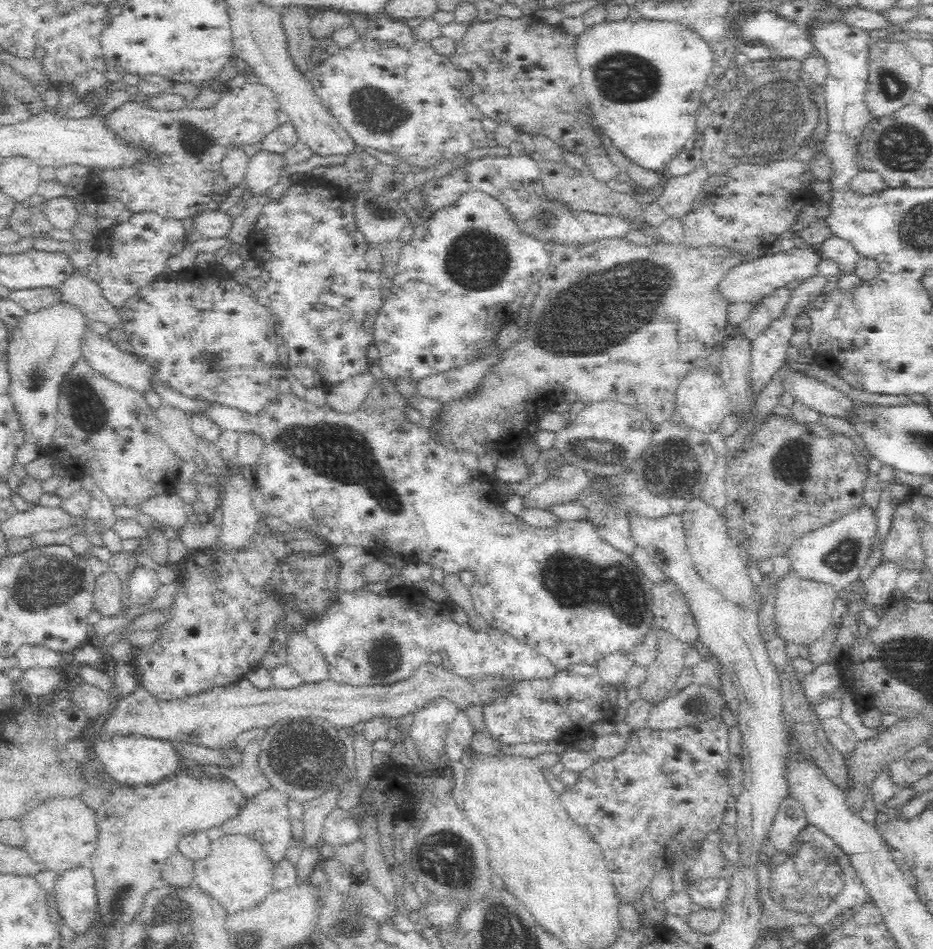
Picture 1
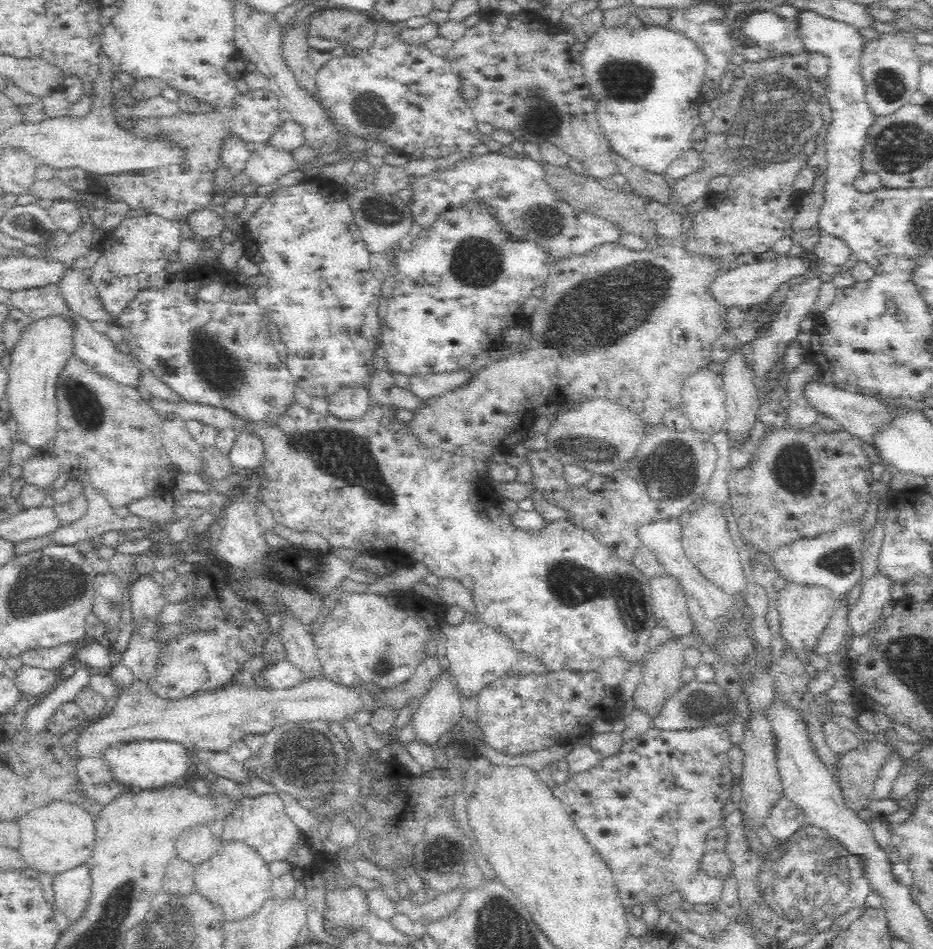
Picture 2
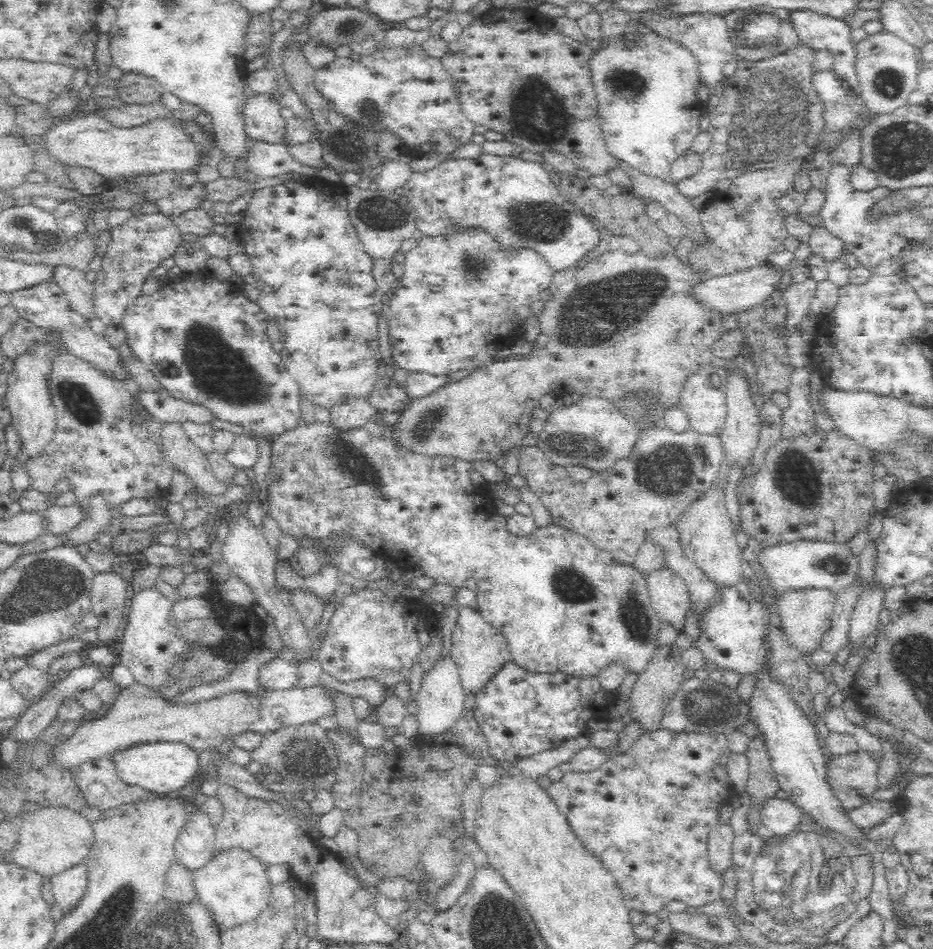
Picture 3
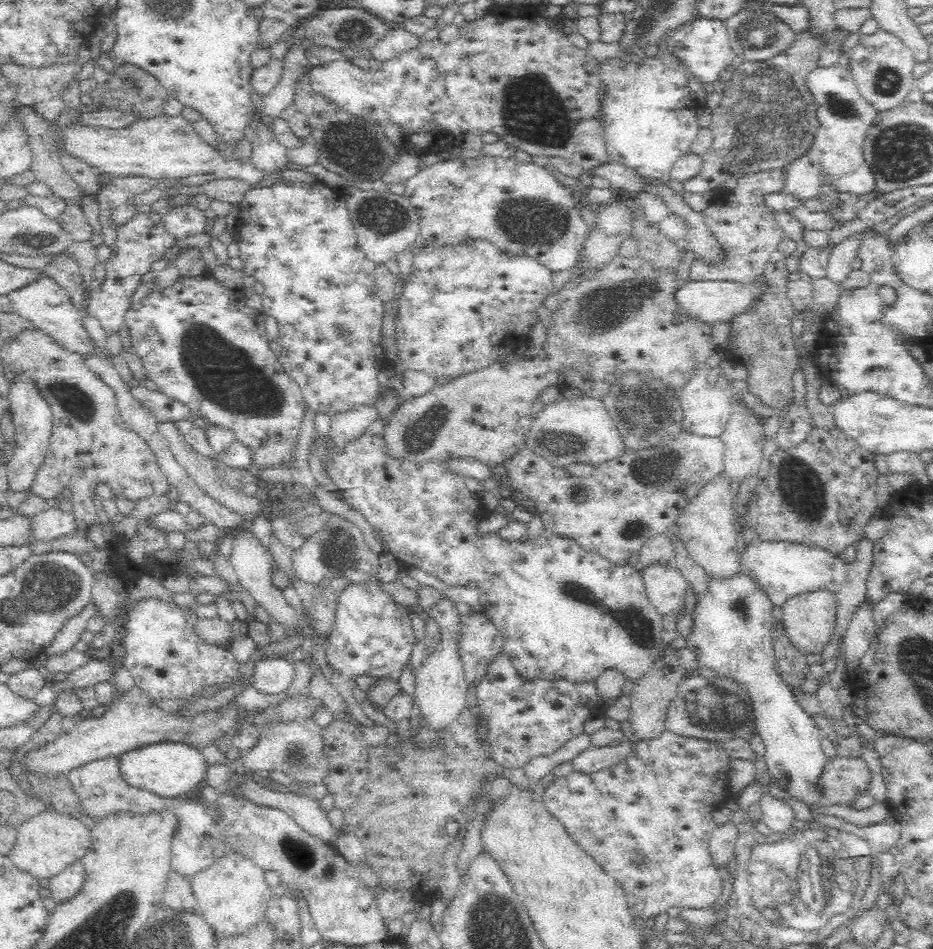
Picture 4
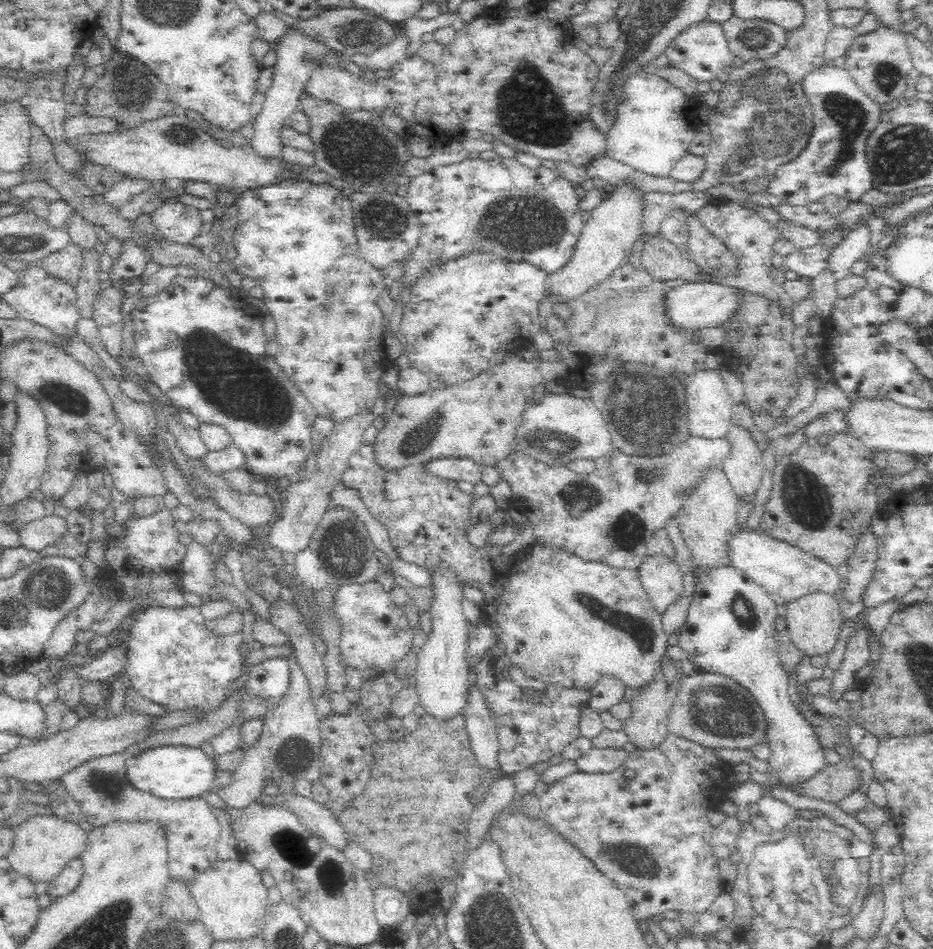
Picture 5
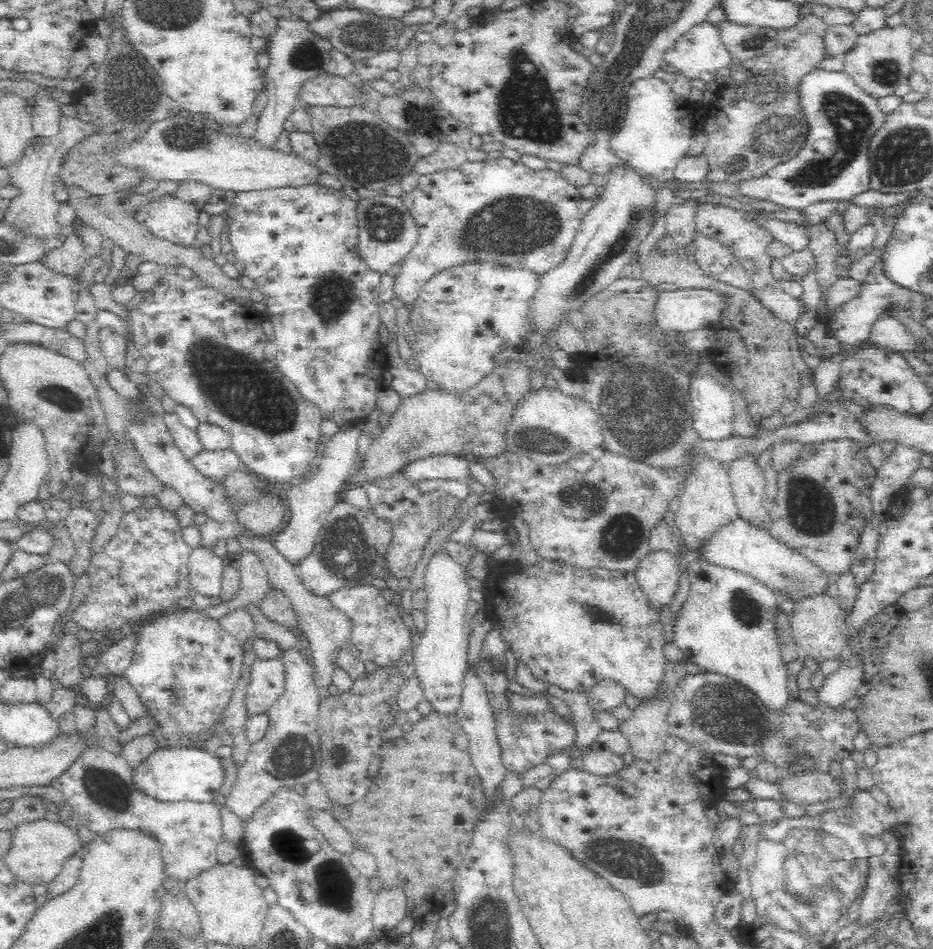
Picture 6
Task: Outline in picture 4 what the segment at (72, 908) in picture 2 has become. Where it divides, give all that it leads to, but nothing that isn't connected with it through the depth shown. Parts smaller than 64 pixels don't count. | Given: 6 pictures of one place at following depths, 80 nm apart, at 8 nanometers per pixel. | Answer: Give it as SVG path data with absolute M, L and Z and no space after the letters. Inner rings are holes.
M78 861L68 866L64 872L47 880L46 884L51 890L54 902L60 906L74 900L73 898L83 889L85 878L85 866Z

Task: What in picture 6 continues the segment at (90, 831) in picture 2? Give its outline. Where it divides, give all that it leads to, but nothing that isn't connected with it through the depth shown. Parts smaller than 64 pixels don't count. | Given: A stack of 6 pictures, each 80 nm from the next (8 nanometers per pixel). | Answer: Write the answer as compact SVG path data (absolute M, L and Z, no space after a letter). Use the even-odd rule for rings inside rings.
M45 817L22 822L12 831L14 834L12 846L3 859L16 876L32 885L36 883L46 885L53 878L56 878L68 858L78 854L83 849L87 839L77 828L70 827L60 821L56 822L46 819Z

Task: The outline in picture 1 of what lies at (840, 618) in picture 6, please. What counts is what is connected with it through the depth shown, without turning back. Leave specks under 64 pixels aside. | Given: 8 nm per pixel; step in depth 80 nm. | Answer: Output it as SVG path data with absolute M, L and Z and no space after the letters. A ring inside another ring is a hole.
M788 572L778 582L776 602L774 602L776 632L785 641L796 645L809 645L816 638L832 628L831 614L836 590L824 582L806 579L799 572Z

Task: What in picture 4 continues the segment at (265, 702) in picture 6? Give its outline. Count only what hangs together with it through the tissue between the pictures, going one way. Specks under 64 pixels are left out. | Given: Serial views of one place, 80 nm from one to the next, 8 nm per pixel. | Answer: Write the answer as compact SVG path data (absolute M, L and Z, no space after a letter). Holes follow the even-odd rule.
M282 657L260 661L255 666L253 687L268 694L281 694L294 680L294 667L294 662Z

